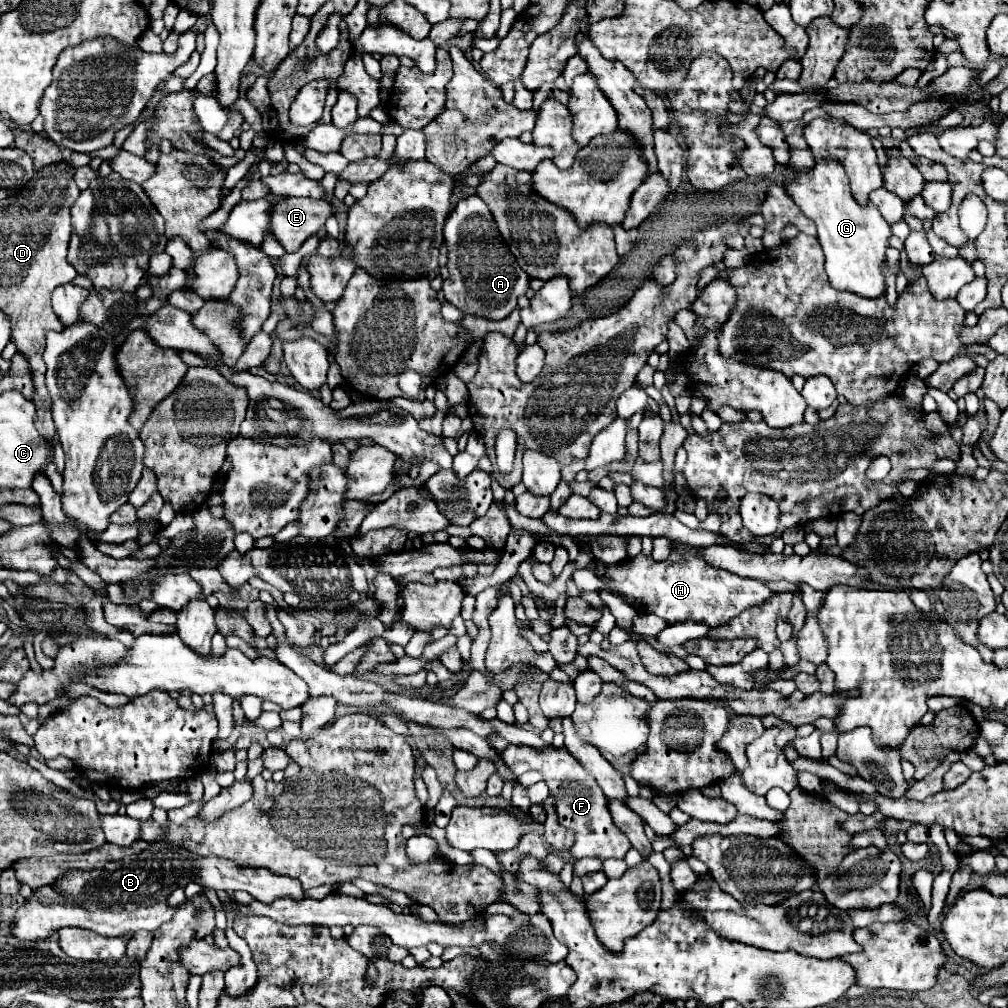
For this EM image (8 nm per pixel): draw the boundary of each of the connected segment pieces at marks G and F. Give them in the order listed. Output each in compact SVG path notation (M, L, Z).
M821 159L811 171L793 171L785 165L783 177L787 195L793 197L797 207L817 225L817 237L825 253L825 271L831 285L869 299L883 295L885 277L881 275L881 263L891 229L873 203L859 205L853 199L843 163L837 163L837 159Z
M507 745L500 756L505 767L509 767L515 777L519 777L521 773L525 773L529 769L543 771L543 781L549 785L551 795L557 795L559 821L565 827L575 831L575 845L569 849L573 857L577 857L577 859L581 859L581 857L623 859L625 857L631 843L629 843L627 835L613 823L603 791L597 787L595 779L583 771L583 767L577 763L577 759L567 753L565 747L563 749L547 747L543 751L535 751L525 745Z

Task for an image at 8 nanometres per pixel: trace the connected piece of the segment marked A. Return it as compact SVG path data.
M477 195L461 199L447 217L443 235L449 247L449 277L443 281L447 301L469 315L493 321L505 319L517 307L517 299L529 289L529 275L507 251L495 219L483 199Z

